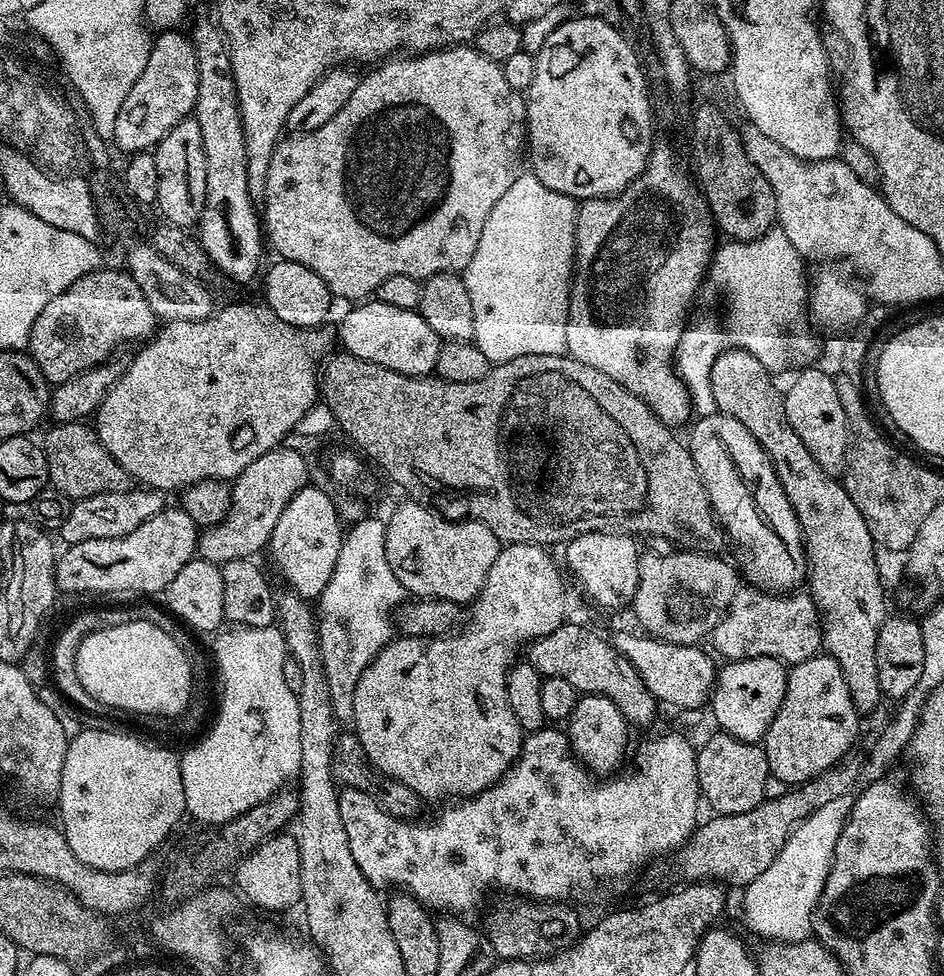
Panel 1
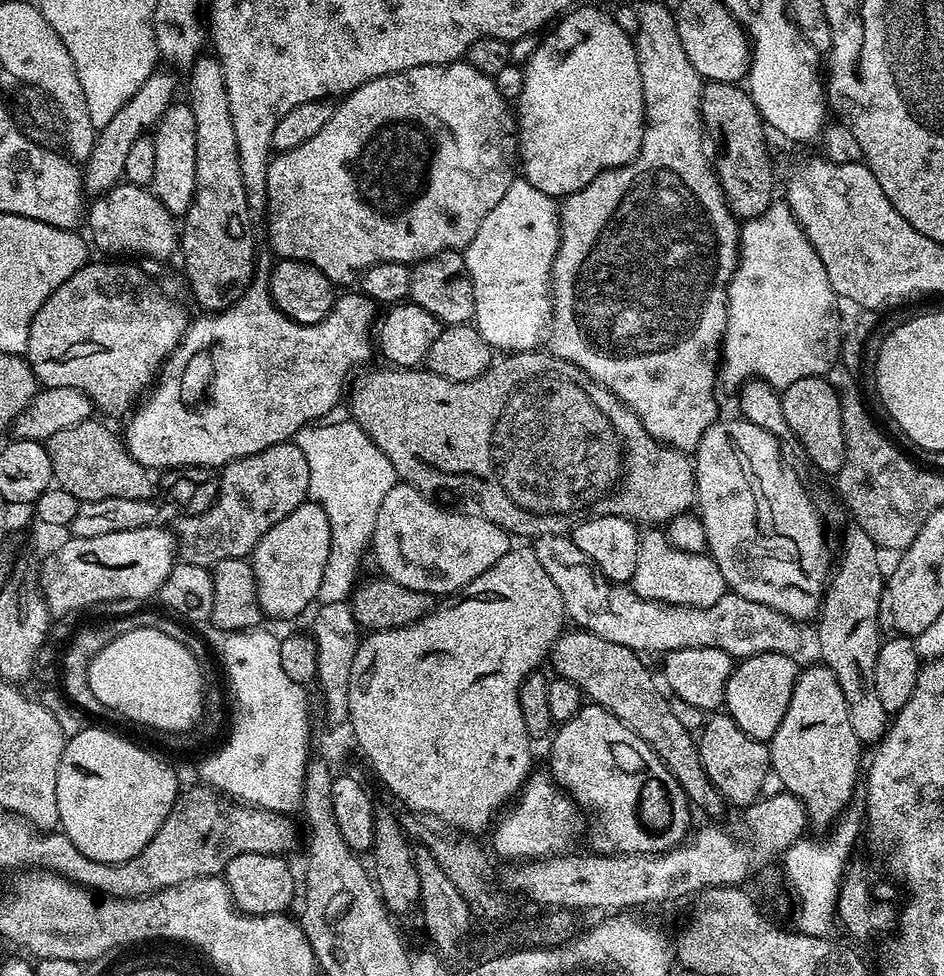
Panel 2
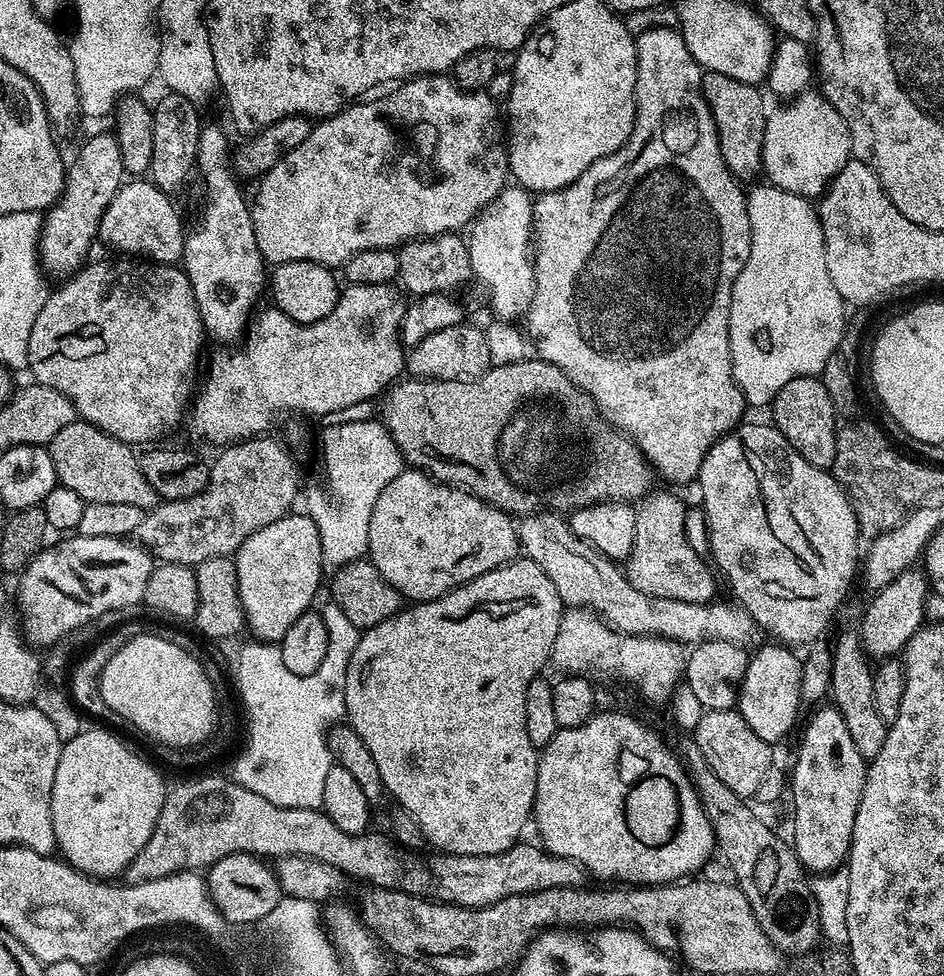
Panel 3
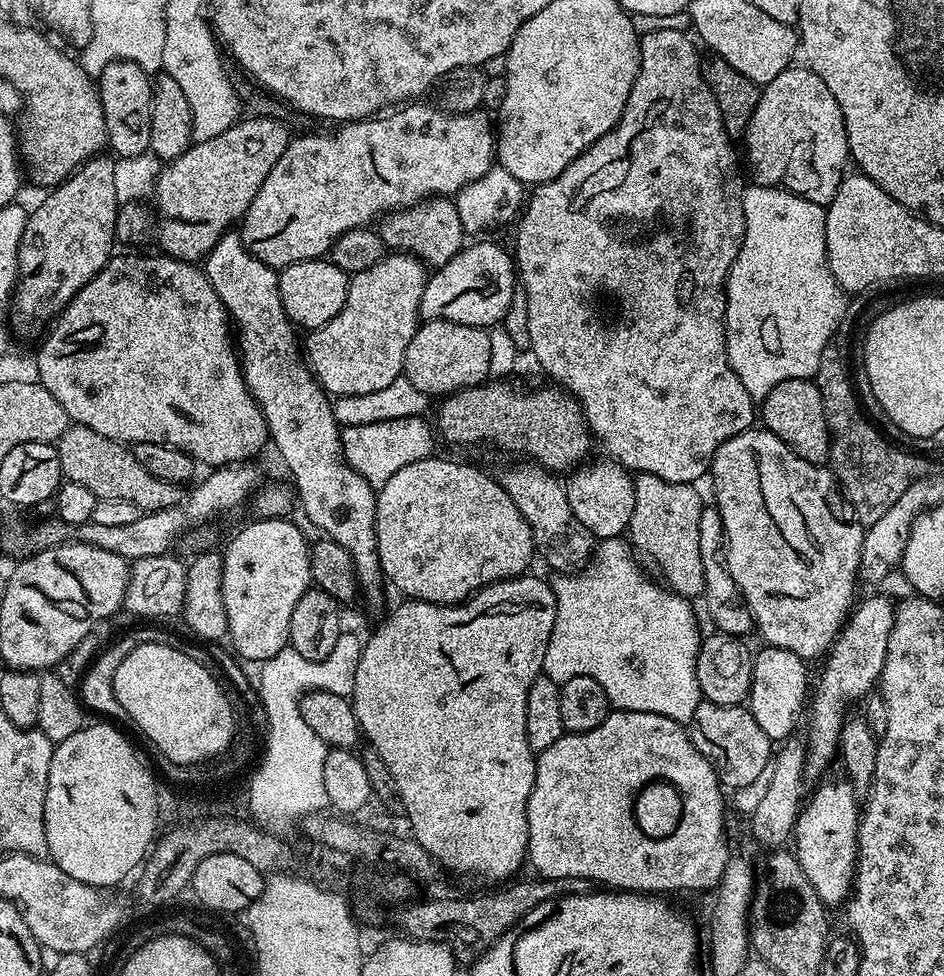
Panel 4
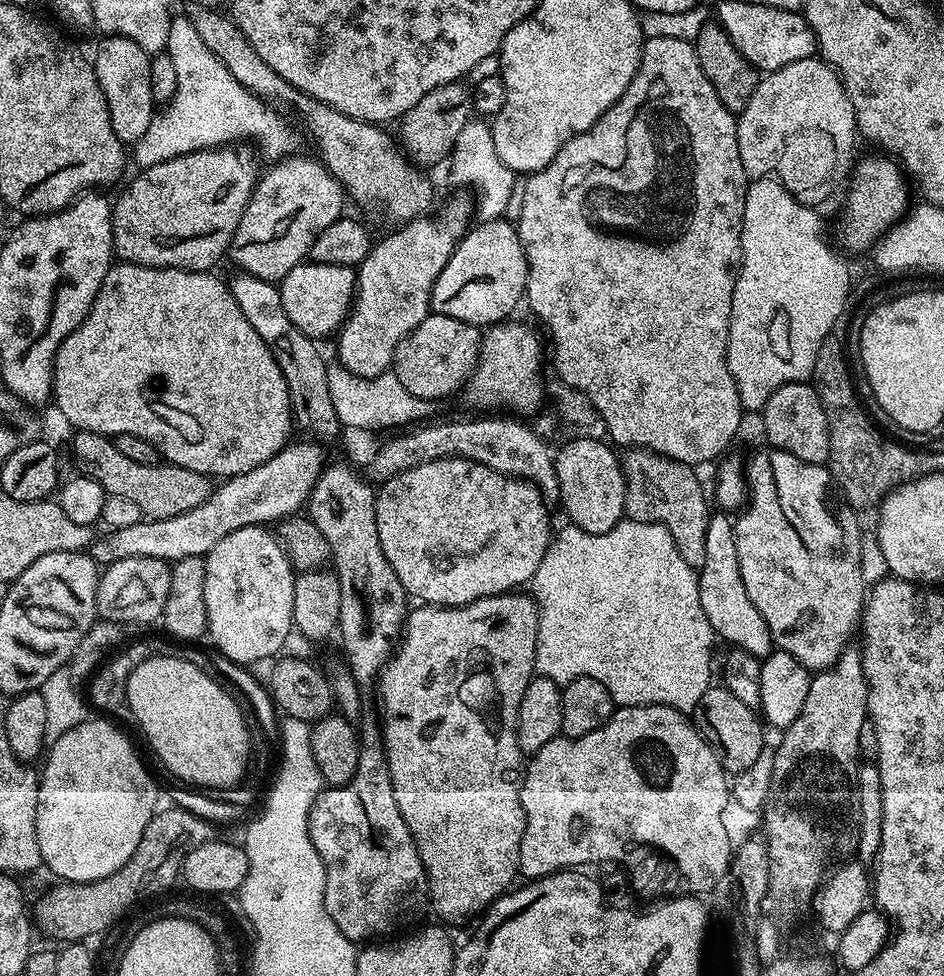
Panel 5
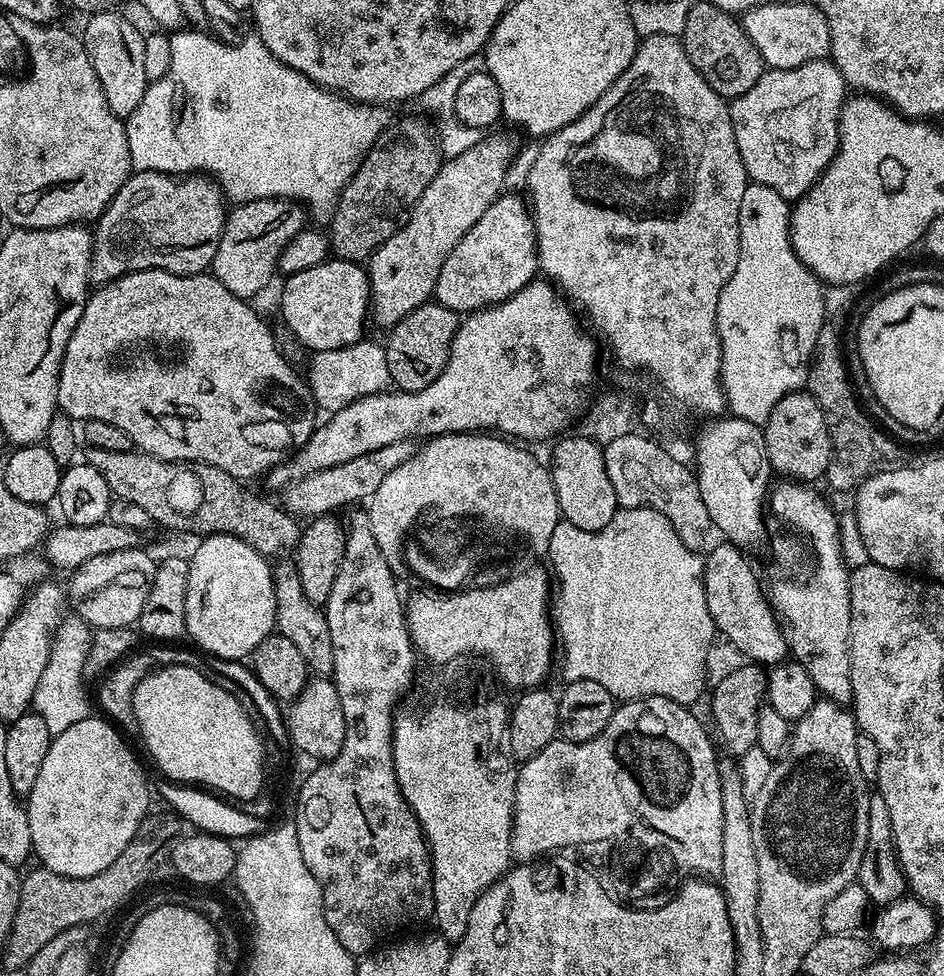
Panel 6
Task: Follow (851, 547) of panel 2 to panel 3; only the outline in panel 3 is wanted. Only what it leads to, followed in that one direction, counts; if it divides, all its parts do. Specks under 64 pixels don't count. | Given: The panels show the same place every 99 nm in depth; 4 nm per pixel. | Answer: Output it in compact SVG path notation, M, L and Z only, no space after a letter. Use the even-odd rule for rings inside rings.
M855 631L844 632L837 638L836 644L832 648L832 687L830 689L831 703L842 714L842 718L846 722L846 730L850 732L850 739L854 742L855 749L862 756L865 762L870 762L878 754L878 750L882 750L882 742L886 742L886 734L888 733L888 724L884 722L881 714L875 710L874 693L872 687L873 669L869 666L869 657L863 648L860 647L860 638Z

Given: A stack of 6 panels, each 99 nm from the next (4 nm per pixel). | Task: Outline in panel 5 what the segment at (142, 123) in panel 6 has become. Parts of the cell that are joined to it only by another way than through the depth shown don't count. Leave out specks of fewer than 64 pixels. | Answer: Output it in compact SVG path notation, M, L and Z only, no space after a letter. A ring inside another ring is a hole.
M180 14L173 19L166 51L178 74L178 90L165 107L169 108L152 117L150 130L146 130L146 134L142 134L140 141L134 145L141 169L178 158L187 152L252 139L256 139L257 146L272 162L287 158L297 151L296 140L291 130L276 117L279 115L253 92L245 90L230 74L230 70L226 70L226 66L222 66L222 62L218 62L210 50L206 50L187 16Z

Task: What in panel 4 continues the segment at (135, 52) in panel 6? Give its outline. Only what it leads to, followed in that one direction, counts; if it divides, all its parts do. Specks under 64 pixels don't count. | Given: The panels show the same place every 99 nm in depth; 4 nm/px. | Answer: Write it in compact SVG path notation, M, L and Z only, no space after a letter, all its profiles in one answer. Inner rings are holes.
M129 60L110 62L110 66L106 66L106 70L101 72L98 77L98 91L102 102L108 148L116 151L117 157L134 158L136 155L147 153L150 149L150 110L152 109L153 83L153 77L144 72L142 66Z

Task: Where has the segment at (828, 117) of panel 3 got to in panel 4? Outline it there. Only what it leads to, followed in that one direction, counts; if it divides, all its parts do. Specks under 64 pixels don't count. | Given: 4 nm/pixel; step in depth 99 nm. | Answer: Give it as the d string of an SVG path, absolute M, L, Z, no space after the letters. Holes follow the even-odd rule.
M790 66L778 74L769 84L760 88L758 106L750 118L750 126L742 137L744 148L748 151L748 164L752 167L751 178L757 185L782 187L786 191L796 192L810 202L826 206L834 198L841 180L846 175L844 163L849 163L848 139L844 115L834 102L834 94L826 90L826 82L818 78L806 66Z

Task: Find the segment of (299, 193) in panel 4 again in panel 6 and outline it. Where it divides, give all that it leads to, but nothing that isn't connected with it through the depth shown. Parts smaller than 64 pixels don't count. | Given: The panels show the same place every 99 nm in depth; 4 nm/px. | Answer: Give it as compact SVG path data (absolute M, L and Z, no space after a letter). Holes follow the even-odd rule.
M275 196L235 205L224 217L222 238L218 242L218 250L212 259L211 275L216 276L218 282L222 282L222 286L226 286L226 290L230 290L230 294L245 298L253 298L252 296L258 295L271 282L272 275L277 275L277 260L282 254L283 248L299 232L305 230L303 211L305 212L305 209L297 201L282 200Z

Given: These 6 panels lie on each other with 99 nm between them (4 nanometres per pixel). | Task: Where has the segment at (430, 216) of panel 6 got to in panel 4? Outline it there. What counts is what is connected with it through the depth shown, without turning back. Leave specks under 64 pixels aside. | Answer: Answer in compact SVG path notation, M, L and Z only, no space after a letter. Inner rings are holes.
M392 252L369 270L360 271L349 279L346 302L340 313L329 322L327 328L317 328L307 333L306 363L329 397L373 394L385 390L402 376L406 346L410 346L410 338L414 338L421 323L420 303L427 276L425 265L416 257Z

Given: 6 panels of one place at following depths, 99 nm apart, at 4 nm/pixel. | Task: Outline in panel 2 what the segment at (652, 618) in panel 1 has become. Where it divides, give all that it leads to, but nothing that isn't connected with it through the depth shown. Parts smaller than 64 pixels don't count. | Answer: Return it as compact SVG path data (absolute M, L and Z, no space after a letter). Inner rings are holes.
M660 530L645 531L638 546L638 566L630 581L632 591L642 598L659 604L677 604L691 608L709 608L726 594L722 570L712 561L712 557L700 552L683 552L668 540Z

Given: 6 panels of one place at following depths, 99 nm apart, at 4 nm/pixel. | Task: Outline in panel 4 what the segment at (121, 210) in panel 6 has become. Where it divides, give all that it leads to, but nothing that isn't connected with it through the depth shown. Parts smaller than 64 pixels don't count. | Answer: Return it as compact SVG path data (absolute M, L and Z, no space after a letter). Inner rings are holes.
M252 114L252 117L241 119L231 124L222 134L214 138L198 140L188 145L182 155L169 160L160 169L154 193L156 208L160 211L160 225L155 225L156 240L160 243L159 251L165 256L173 256L175 260L189 262L203 261L210 250L223 236L229 235L232 223L243 221L250 202L254 202L254 194L266 182L266 174L286 154L290 133L282 121L272 116Z

